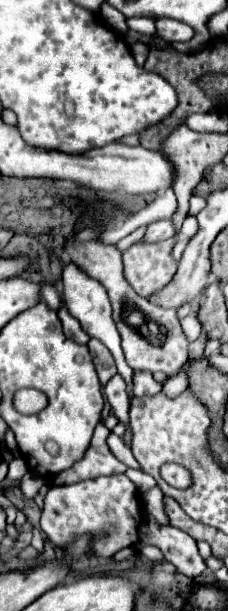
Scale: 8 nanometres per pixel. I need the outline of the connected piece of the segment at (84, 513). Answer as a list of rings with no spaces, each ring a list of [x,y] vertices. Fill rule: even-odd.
[[[126,474],[100,476],[94,480],[76,482],[72,486],[52,486],[44,498],[40,528],[54,542],[64,548],[76,534],[106,534],[94,542],[96,556],[114,556],[118,550],[136,544],[136,524],[140,524],[144,508],[140,508],[140,494]]]

